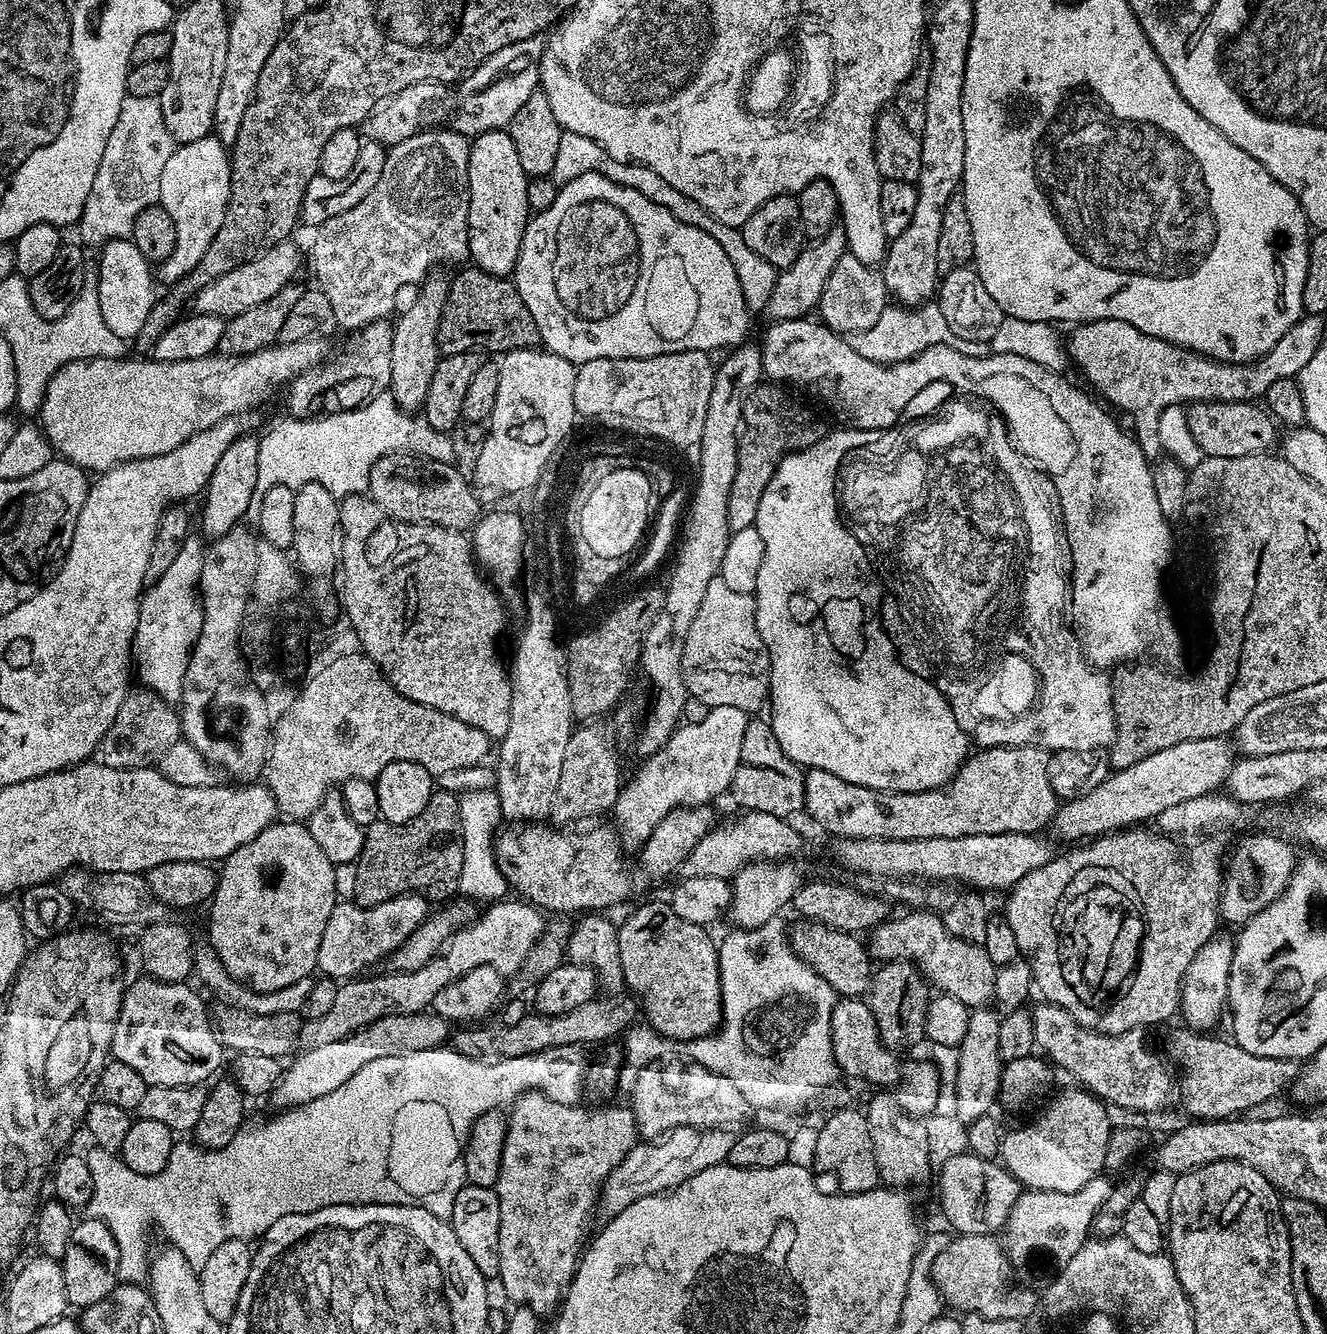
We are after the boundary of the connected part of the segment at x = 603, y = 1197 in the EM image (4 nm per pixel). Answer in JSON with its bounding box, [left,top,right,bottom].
[598,1126,733,1218]

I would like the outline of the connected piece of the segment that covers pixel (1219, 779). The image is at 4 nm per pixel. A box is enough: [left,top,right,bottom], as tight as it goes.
[1051,737,1234,844]

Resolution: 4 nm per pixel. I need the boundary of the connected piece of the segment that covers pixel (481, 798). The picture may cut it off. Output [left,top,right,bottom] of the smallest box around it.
[459,790,505,902]

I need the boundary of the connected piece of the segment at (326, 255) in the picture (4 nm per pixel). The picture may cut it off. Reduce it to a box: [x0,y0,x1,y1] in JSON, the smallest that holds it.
[312,130,470,330]

